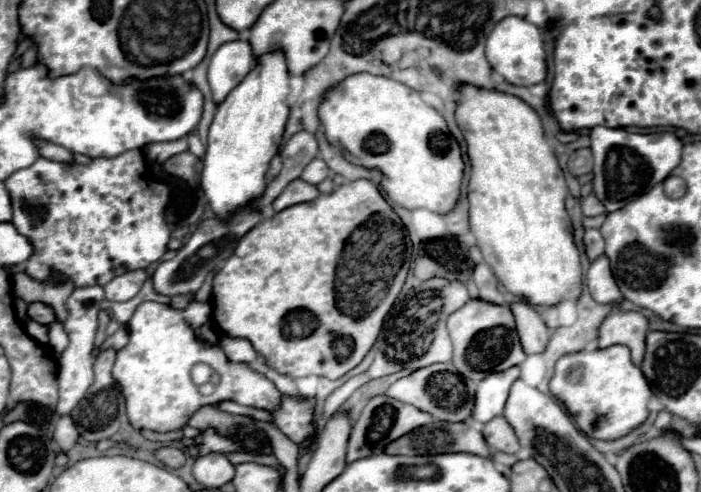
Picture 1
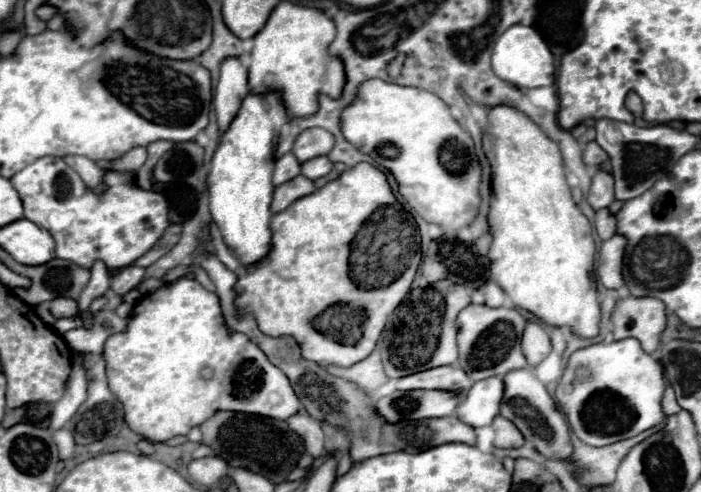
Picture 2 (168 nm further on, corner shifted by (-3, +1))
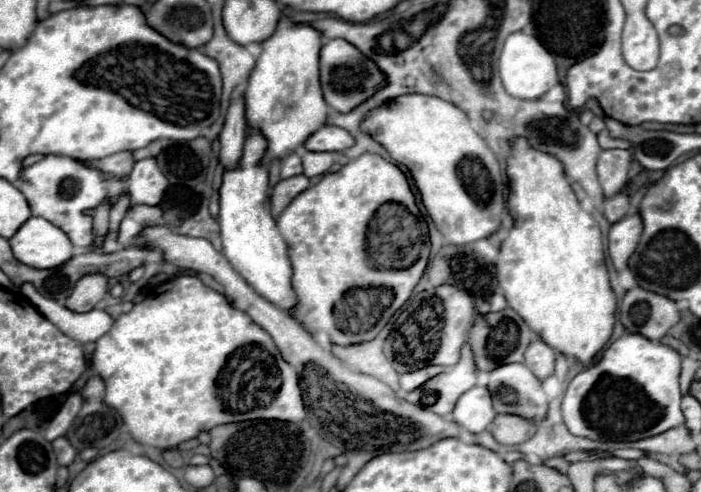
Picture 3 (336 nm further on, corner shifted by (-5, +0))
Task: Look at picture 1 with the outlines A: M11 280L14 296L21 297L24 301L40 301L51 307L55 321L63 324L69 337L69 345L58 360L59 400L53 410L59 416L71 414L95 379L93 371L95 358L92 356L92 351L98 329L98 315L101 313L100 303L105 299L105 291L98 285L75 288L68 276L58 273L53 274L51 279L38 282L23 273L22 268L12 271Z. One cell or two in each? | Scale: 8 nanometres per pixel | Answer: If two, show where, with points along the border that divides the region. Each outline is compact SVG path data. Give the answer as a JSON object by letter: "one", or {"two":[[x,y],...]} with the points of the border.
{"A":{"two":[[74,287],[64,304],[66,317],[63,323]]}}

